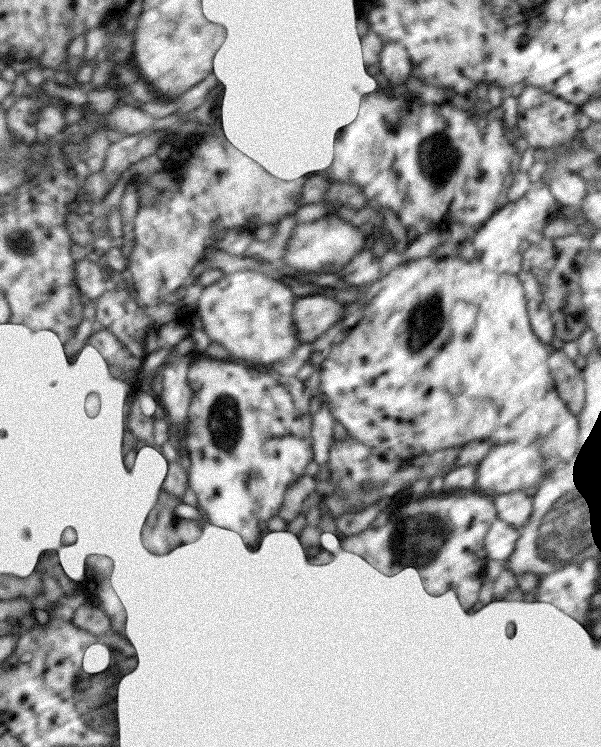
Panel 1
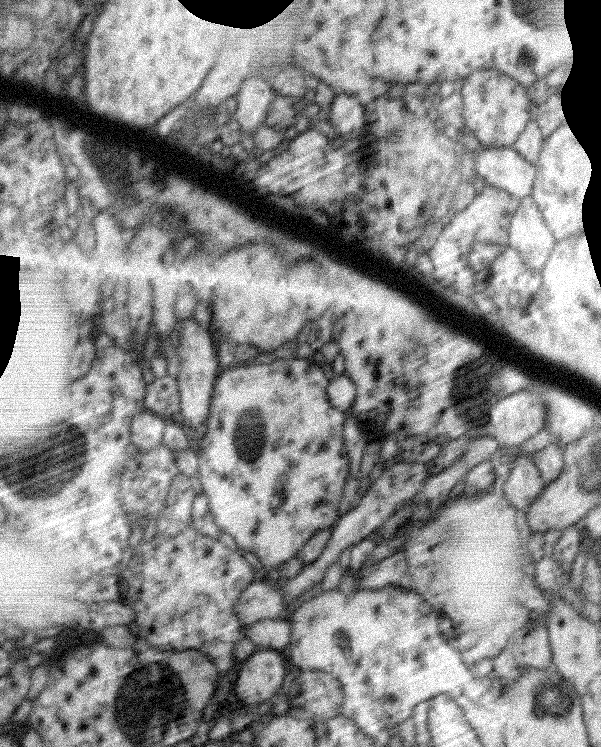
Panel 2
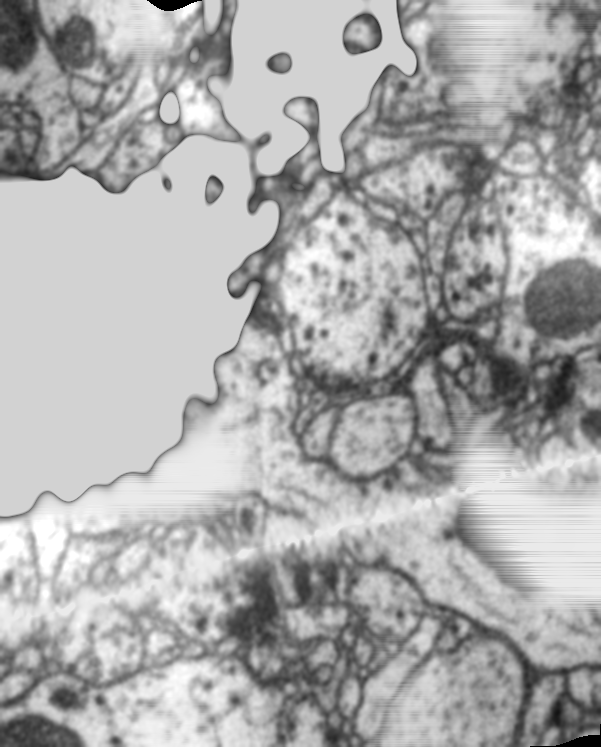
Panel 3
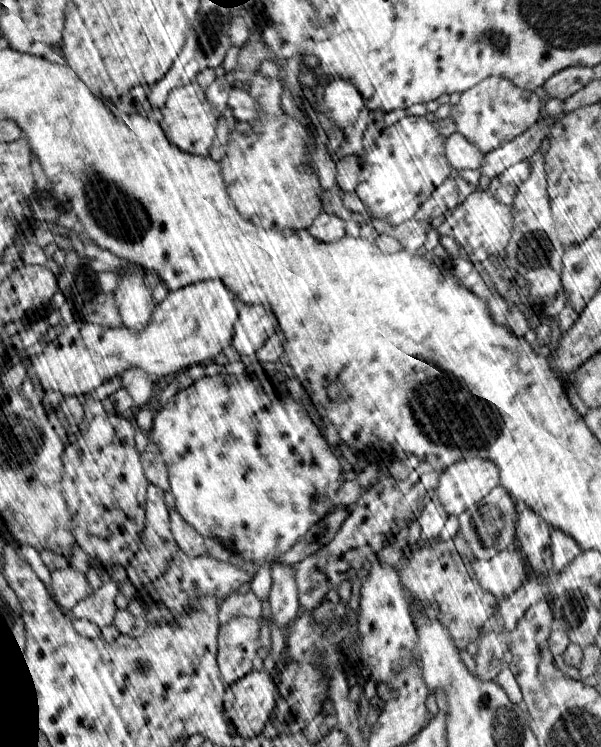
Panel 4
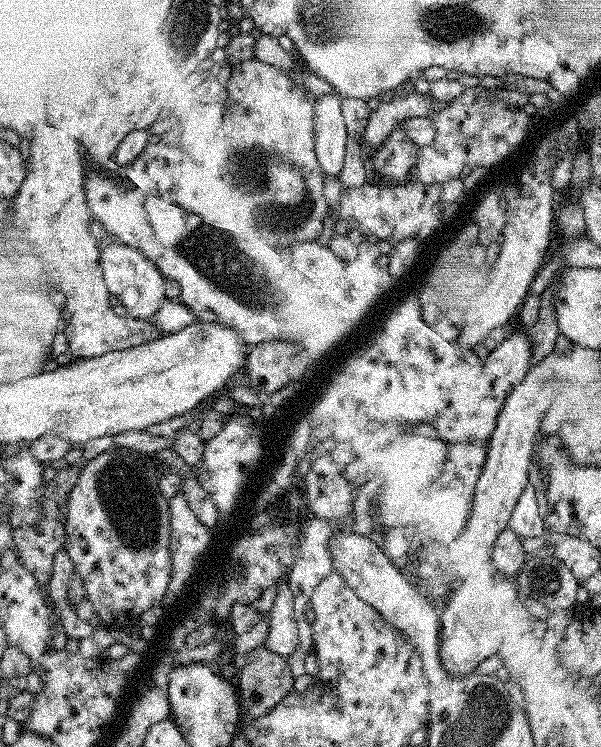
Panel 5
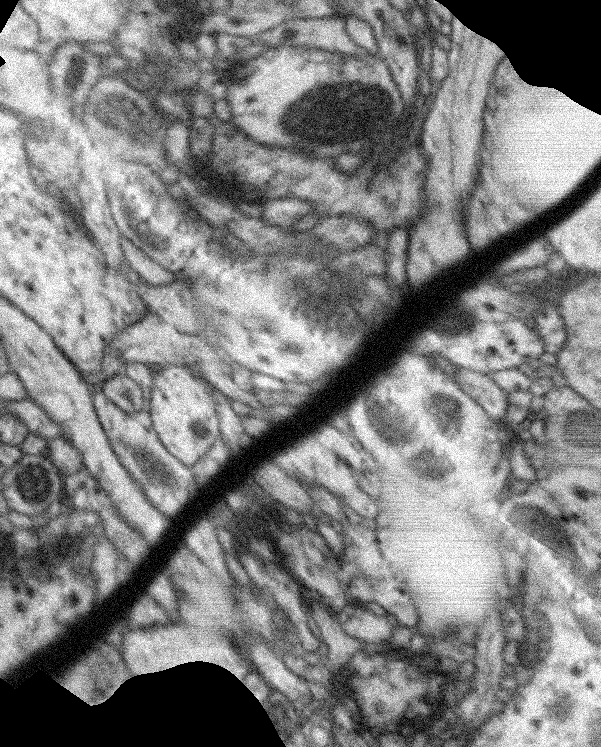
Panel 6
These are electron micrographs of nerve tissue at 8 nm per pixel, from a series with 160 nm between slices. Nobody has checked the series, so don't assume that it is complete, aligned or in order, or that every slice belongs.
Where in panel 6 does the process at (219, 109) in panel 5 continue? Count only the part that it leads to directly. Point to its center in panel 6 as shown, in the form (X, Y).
(492, 400)

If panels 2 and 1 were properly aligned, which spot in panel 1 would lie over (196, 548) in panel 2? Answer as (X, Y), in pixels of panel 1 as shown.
(163, 521)

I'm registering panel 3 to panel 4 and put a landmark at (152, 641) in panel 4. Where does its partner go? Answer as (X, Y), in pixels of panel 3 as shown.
(455, 117)

